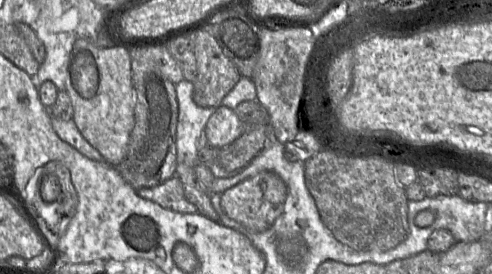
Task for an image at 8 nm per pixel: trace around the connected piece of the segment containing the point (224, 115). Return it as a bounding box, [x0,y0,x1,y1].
[205,106,246,149]

